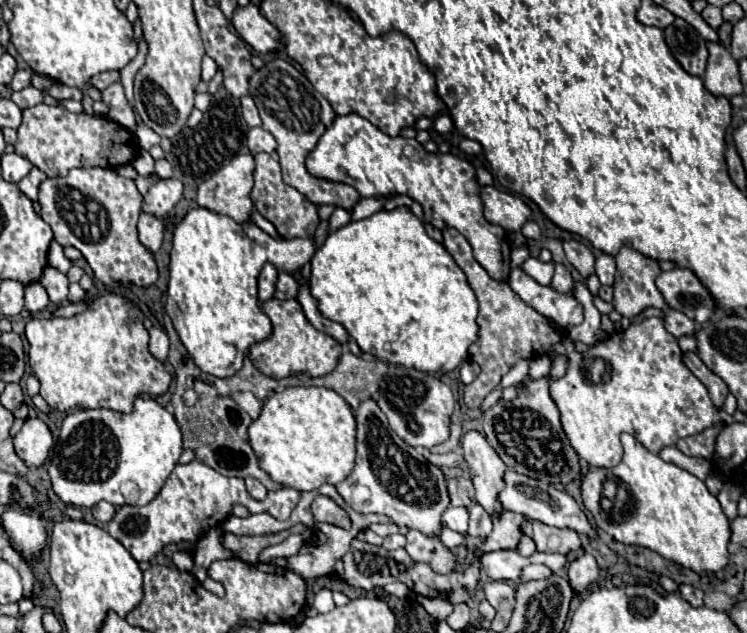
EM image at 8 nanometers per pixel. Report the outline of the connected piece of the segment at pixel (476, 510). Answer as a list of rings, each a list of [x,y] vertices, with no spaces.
[[[470,504],[468,506],[468,514],[470,514],[470,528],[468,528],[468,534],[472,536],[480,536],[480,538],[486,538],[490,534],[490,514],[478,504]]]

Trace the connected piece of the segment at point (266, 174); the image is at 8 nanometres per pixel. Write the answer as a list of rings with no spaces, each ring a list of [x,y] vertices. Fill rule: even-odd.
[[[260,152],[260,154],[254,154],[254,162],[256,162],[256,170],[254,170],[254,186],[252,186],[252,192],[250,192],[250,200],[254,202],[256,210],[268,222],[274,224],[276,232],[280,234],[280,238],[286,238],[286,240],[292,240],[292,238],[314,238],[314,230],[320,224],[318,206],[312,204],[296,188],[292,188],[292,186],[282,182],[280,164],[278,164],[276,156]]]

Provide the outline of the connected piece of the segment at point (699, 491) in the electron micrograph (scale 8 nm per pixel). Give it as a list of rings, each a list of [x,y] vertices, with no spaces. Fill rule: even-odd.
[[[622,434],[620,436],[624,456],[622,460],[612,468],[588,468],[588,472],[582,476],[580,494],[584,508],[590,512],[590,520],[596,526],[598,532],[610,534],[614,540],[622,544],[642,546],[658,552],[666,560],[674,560],[676,564],[690,568],[694,572],[716,572],[722,570],[728,564],[728,542],[730,542],[730,520],[724,516],[720,502],[716,496],[712,496],[702,480],[698,480],[694,474],[678,468],[676,464],[664,462],[658,454],[646,450],[634,436]],[[610,480],[616,484],[614,496],[610,492],[604,492],[604,482]],[[618,494],[624,494],[624,504],[618,512],[616,498]]]

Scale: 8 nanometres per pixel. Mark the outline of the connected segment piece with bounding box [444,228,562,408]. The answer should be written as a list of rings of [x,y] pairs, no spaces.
[[[444,228],[444,246],[450,252],[450,256],[454,258],[454,262],[458,264],[458,268],[466,274],[468,284],[474,290],[478,306],[480,306],[478,318],[476,318],[478,328],[480,328],[478,340],[470,344],[468,354],[482,368],[482,372],[478,374],[478,378],[472,384],[466,386],[466,392],[464,392],[466,406],[478,408],[484,396],[496,388],[498,378],[502,378],[510,370],[510,364],[514,364],[514,360],[546,354],[550,346],[562,338],[562,334],[556,322],[552,322],[550,318],[544,318],[534,308],[526,306],[522,298],[508,286],[508,282],[498,282],[490,278],[488,272],[474,260],[468,240],[458,230]]]

